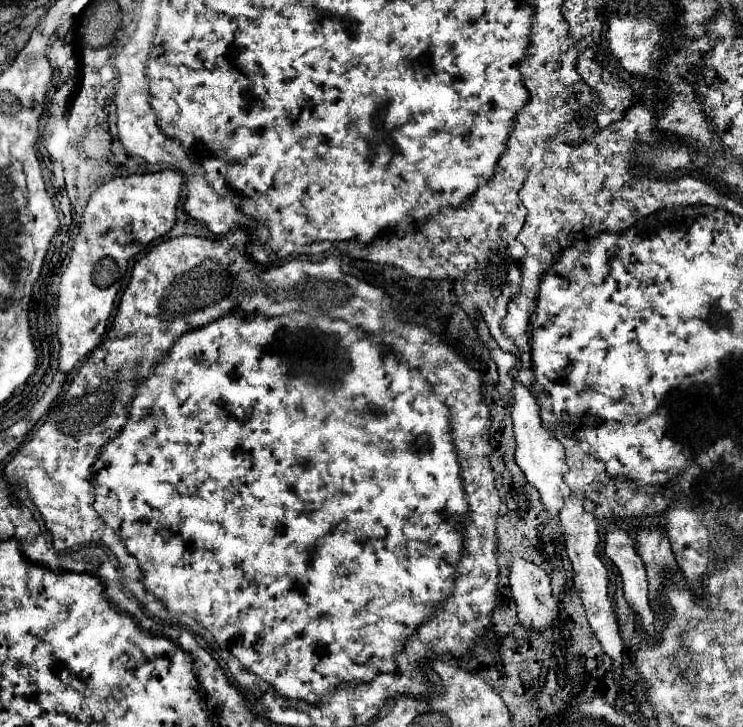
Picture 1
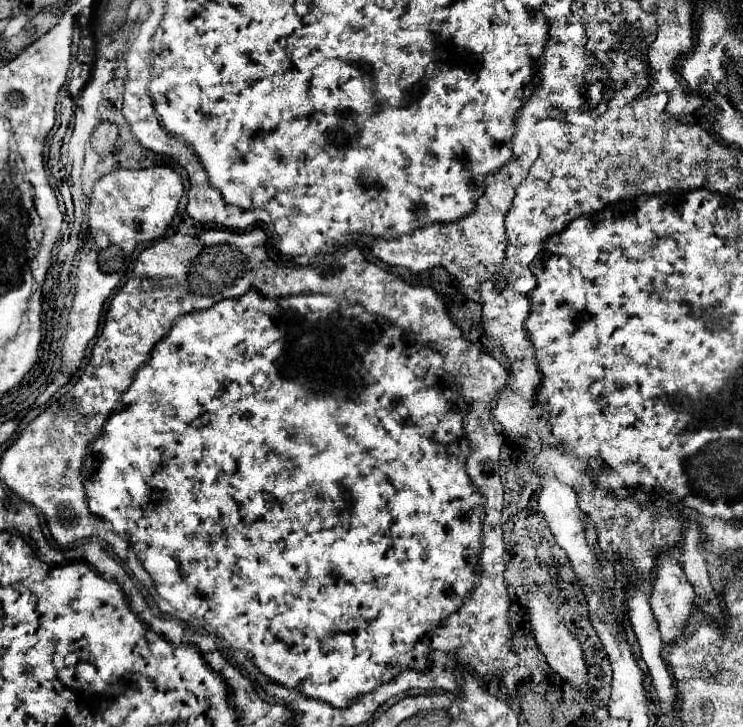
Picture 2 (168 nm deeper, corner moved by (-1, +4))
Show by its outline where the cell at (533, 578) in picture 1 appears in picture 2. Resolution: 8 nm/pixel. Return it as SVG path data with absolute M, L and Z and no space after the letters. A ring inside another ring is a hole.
M534 588L528 592L528 602L526 602L526 612L528 612L528 620L530 626L534 630L534 638L536 644L540 648L540 652L546 656L550 668L560 674L562 678L566 678L572 686L582 688L586 684L586 664L582 660L582 648L580 642L572 636L572 632L564 626L562 618L558 616L558 608L550 602L548 594L544 594L540 588Z

